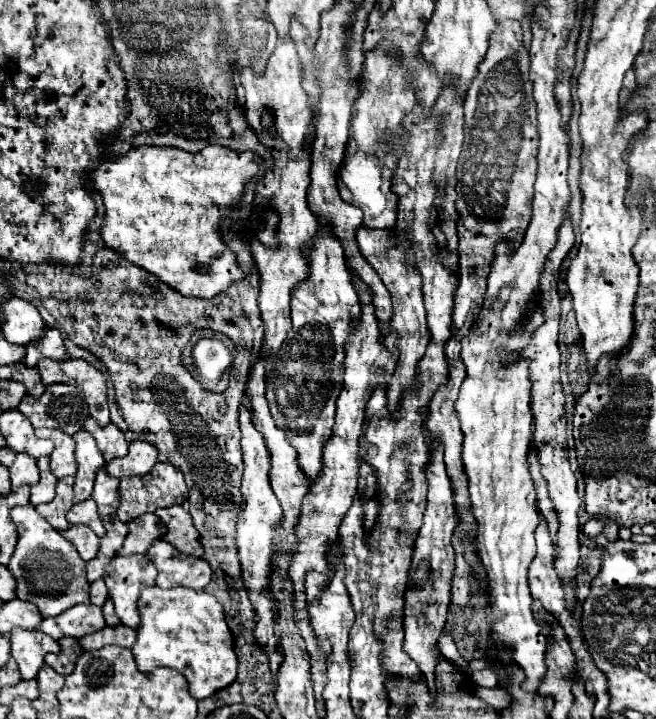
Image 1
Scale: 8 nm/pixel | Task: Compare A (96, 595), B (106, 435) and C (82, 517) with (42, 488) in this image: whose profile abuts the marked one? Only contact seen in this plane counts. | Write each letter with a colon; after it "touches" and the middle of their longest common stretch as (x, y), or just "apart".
A: apart
B: apart
C: apart

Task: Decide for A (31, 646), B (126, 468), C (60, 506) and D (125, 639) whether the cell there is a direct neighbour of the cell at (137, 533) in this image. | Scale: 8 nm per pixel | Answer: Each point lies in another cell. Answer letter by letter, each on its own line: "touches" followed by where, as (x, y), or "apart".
A: apart
B: apart
C: apart
D: apart

